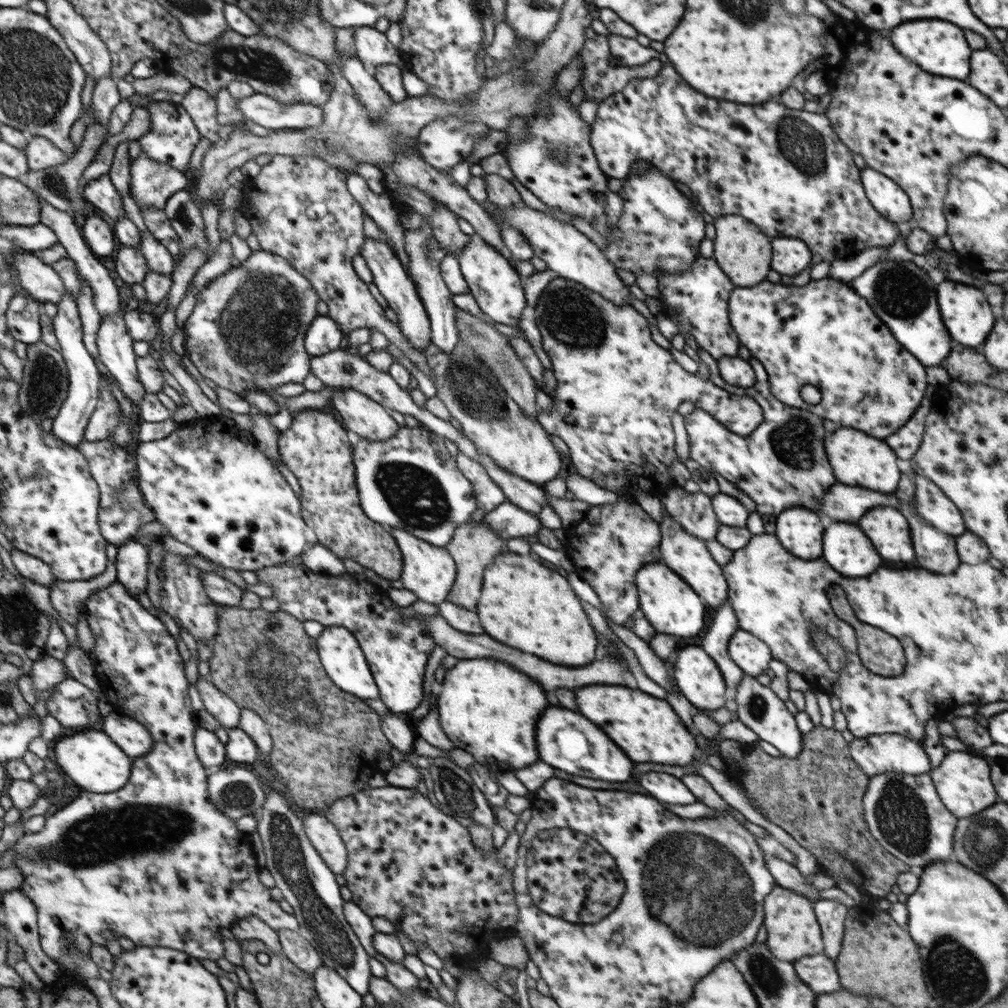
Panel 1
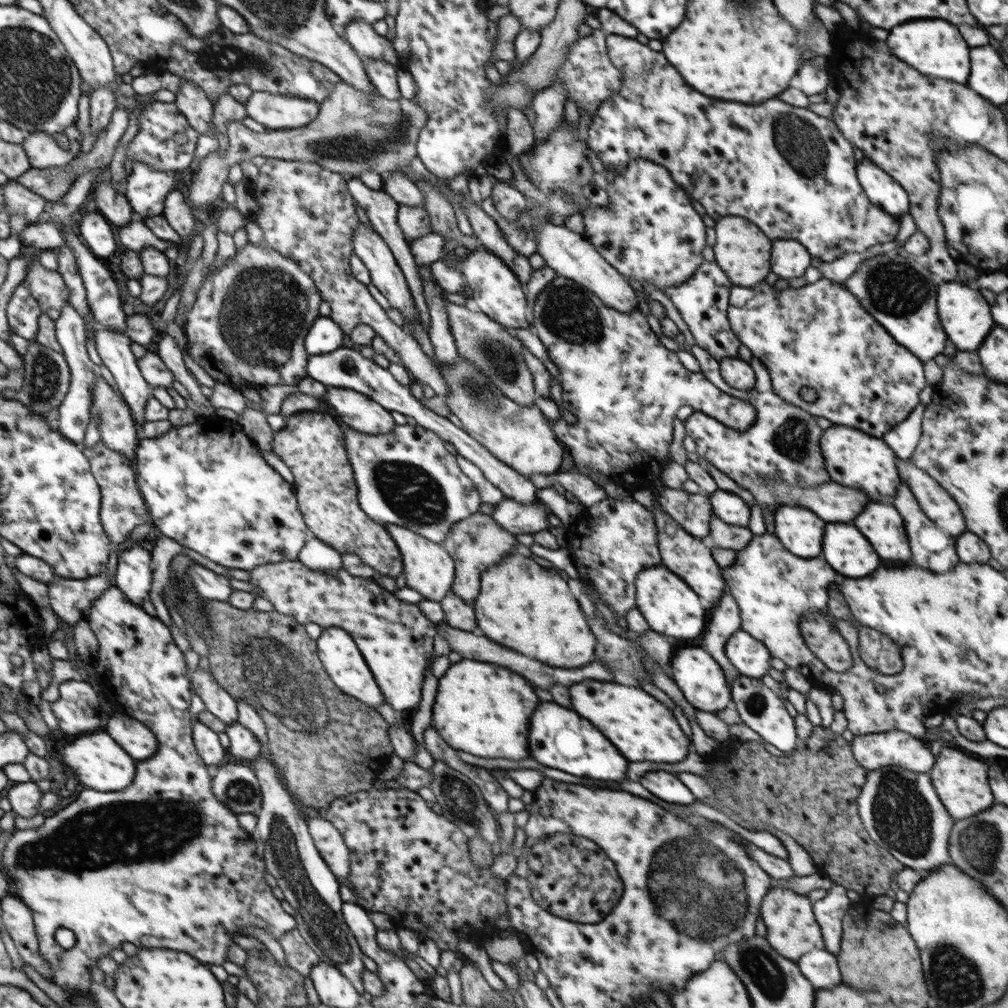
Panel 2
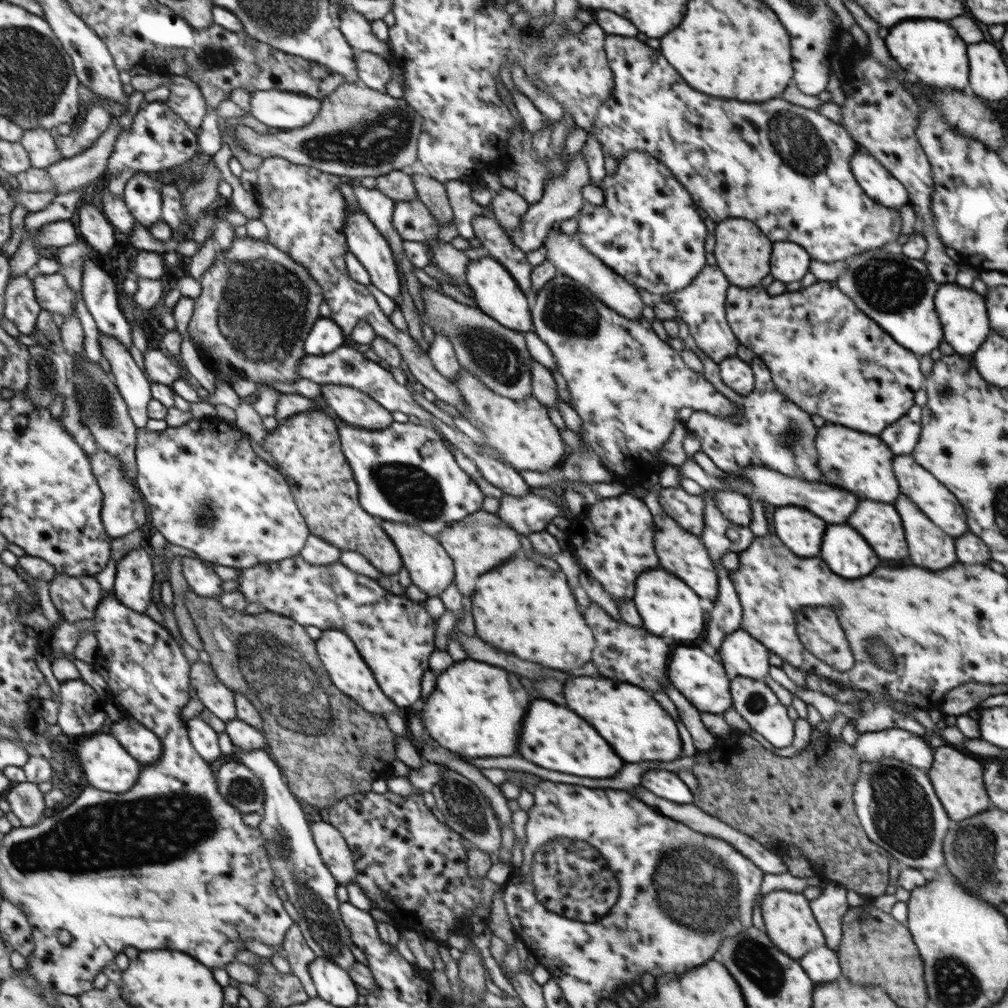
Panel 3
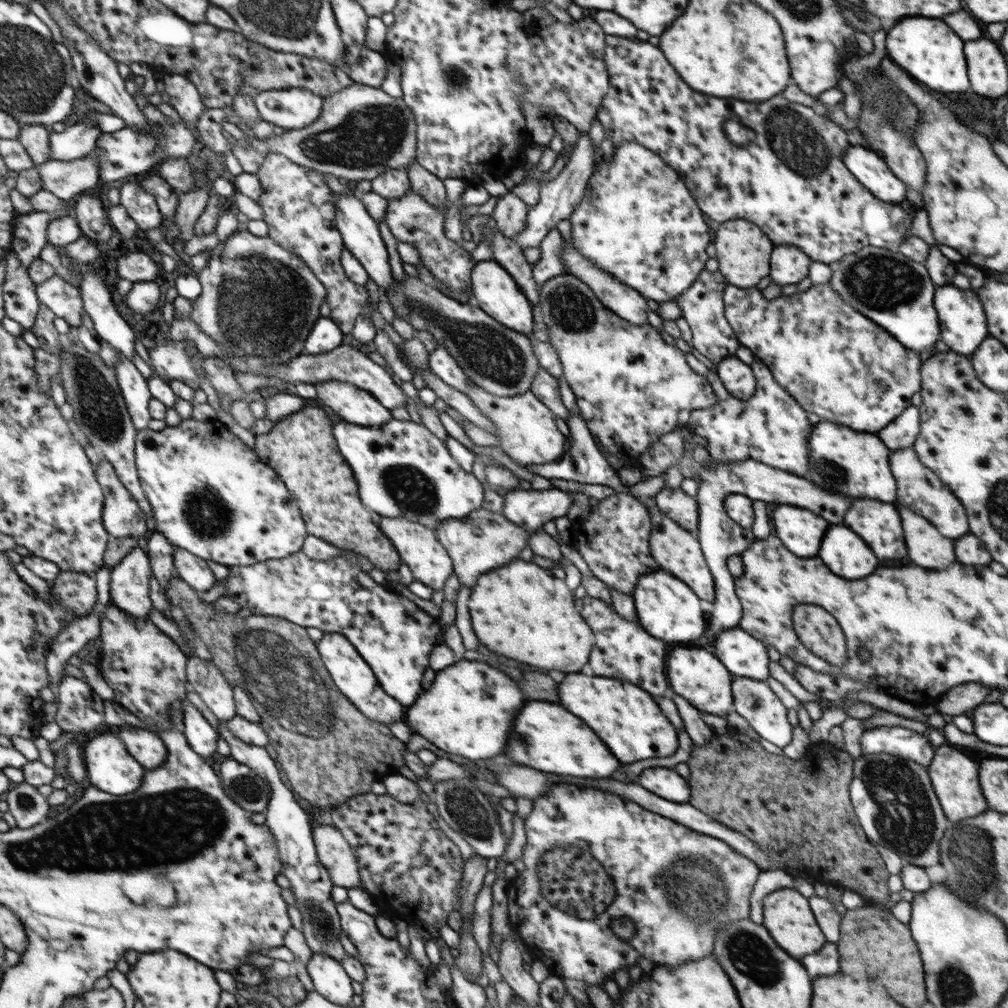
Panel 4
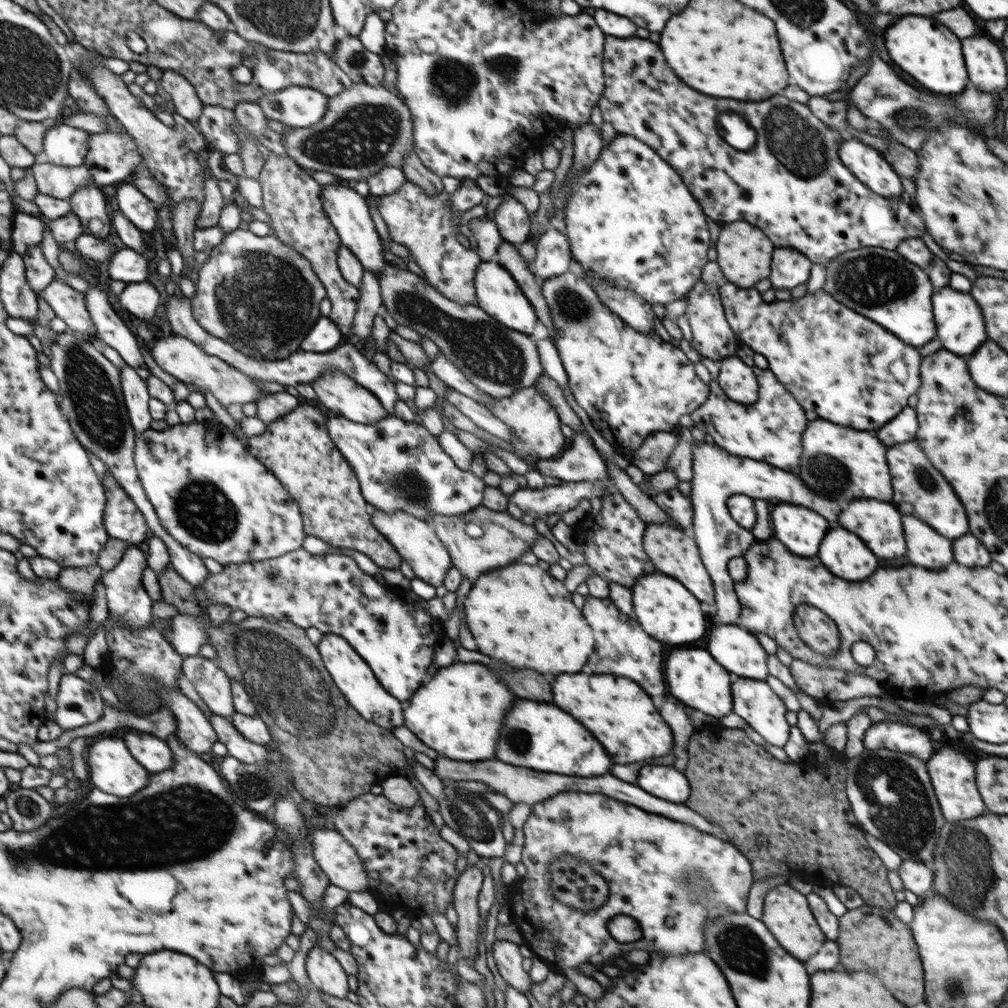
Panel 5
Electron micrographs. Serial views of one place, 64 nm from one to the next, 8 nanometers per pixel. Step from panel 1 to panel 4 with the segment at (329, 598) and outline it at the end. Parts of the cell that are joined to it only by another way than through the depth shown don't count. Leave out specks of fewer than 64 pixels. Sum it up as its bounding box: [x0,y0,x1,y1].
[218,550,444,707]

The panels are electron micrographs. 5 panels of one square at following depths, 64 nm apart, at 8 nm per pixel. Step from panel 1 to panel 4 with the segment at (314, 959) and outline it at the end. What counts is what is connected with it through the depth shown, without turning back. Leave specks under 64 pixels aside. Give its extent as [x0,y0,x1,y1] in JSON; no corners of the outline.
[283,926,315,992]

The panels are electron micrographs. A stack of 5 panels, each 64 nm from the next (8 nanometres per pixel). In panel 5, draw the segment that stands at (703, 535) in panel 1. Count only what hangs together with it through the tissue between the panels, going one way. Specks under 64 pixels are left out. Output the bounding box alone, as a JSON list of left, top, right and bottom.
[655,488,693,529]

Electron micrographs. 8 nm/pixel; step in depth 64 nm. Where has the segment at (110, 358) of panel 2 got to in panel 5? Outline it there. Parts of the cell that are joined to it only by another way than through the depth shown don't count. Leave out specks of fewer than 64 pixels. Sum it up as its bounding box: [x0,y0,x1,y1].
[121,365,153,433]

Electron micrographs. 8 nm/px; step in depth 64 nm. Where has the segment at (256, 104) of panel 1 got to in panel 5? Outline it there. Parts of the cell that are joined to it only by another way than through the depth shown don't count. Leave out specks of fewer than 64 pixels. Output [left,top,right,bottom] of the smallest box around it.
[257,86,329,129]

